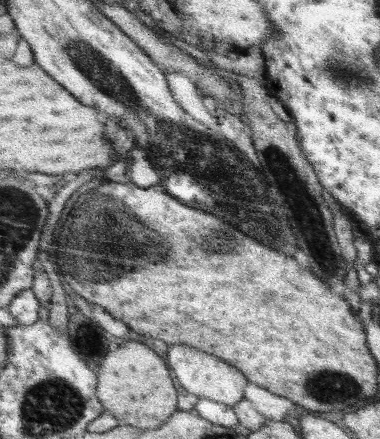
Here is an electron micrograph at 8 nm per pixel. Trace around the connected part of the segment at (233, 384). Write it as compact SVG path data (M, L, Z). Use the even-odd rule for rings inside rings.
M168 345L167 362L171 369L175 371L177 383L181 385L181 390L190 399L207 397L214 401L225 403L232 407L242 401L247 388L246 375L230 363L220 359L218 355L204 353L189 345Z

